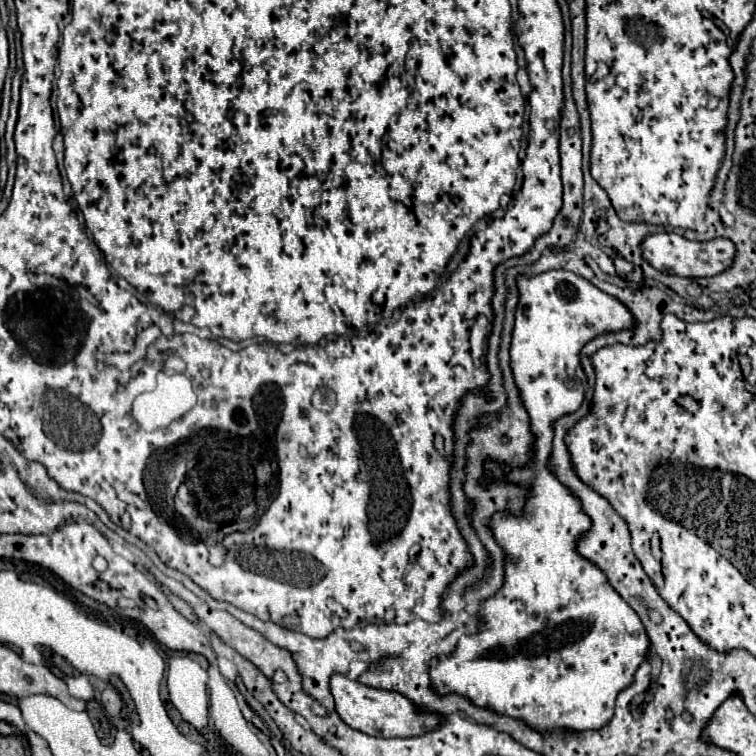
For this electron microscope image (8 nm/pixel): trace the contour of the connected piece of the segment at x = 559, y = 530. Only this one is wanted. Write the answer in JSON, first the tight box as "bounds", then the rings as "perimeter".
{"bounds":[429,270,651,732],"perimeter":[[[569,270],[519,276],[517,284],[519,306],[511,342],[511,368],[523,404],[531,416],[535,450],[533,466],[509,472],[509,480],[529,486],[531,496],[527,498],[523,518],[507,514],[495,514],[491,518],[493,536],[509,556],[505,566],[505,586],[493,598],[483,602],[483,622],[479,632],[473,636],[461,636],[451,656],[435,658],[431,662],[429,676],[439,694],[463,694],[473,704],[521,718],[539,732],[559,728],[599,730],[611,720],[617,694],[633,684],[637,668],[649,658],[651,640],[641,618],[609,584],[603,570],[577,552],[579,538],[585,538],[591,530],[591,518],[587,518],[581,500],[559,482],[551,470],[549,458],[553,450],[555,420],[579,410],[585,398],[583,384],[587,384],[587,376],[581,368],[583,346],[601,334],[631,330],[637,322],[623,302]]]}

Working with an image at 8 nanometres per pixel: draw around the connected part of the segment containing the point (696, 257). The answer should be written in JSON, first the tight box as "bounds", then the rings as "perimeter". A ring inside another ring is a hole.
{"bounds":[643,232,735,278],"perimeter":[[[663,232],[663,234],[651,234],[645,238],[643,242],[643,256],[645,260],[665,272],[665,274],[675,274],[675,276],[683,276],[683,278],[705,278],[705,276],[715,276],[725,272],[727,268],[731,268],[733,260],[735,260],[735,244],[727,238],[717,238],[717,240],[709,240],[709,242],[691,242],[675,232]]]}

